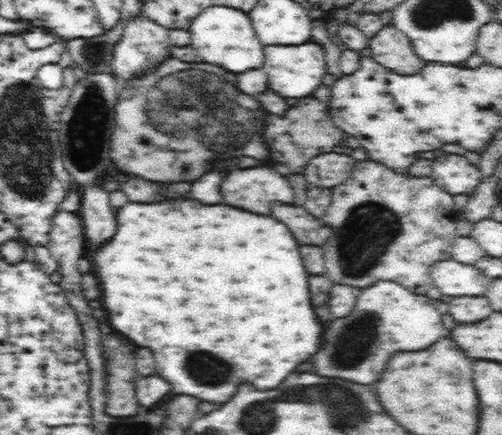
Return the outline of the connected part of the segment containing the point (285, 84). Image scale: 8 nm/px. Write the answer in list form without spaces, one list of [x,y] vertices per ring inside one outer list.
[[[314,41],[302,45],[286,45],[286,47],[272,45],[272,47],[264,47],[262,69],[268,75],[270,87],[276,93],[284,97],[303,98],[314,93],[318,85],[322,83],[322,77],[326,75],[326,61],[322,46]]]

